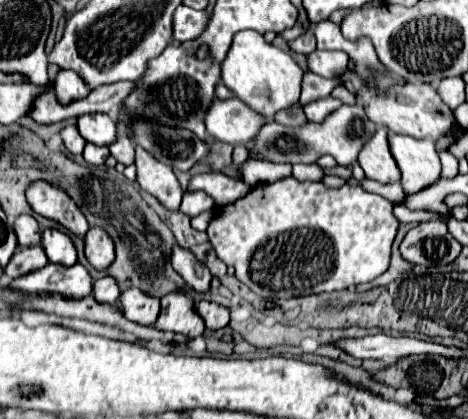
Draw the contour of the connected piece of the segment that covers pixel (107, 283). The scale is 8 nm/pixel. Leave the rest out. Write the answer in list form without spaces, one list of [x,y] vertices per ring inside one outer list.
[[[106,276],[106,278],[100,278],[92,284],[92,296],[100,304],[114,304],[120,296],[120,290],[118,290],[118,284],[110,276]]]

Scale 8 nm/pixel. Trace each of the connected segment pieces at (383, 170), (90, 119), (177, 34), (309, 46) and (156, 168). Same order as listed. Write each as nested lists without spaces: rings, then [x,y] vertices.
[[[378,128],[376,134],[362,146],[358,154],[358,164],[364,170],[366,178],[376,180],[380,184],[390,184],[400,180],[398,166],[390,156],[388,128]]]
[[[90,114],[90,116],[78,116],[76,120],[78,132],[82,138],[96,146],[108,146],[116,140],[116,124],[106,114]]]
[[[180,4],[174,12],[174,40],[186,42],[198,38],[208,24],[208,14],[204,10],[192,10]]]
[[[304,32],[304,34],[300,34],[296,40],[290,40],[290,42],[288,42],[288,48],[290,48],[292,52],[296,52],[296,54],[304,54],[304,56],[308,56],[310,52],[316,50],[314,34],[312,34],[312,32]]]
[[[136,146],[136,180],[138,184],[142,184],[142,188],[146,188],[146,192],[156,196],[166,208],[170,210],[180,208],[180,200],[184,192],[172,168],[168,164],[162,164],[150,152],[138,146]]]

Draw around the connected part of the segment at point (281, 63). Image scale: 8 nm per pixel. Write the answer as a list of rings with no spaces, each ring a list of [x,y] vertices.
[[[242,30],[234,36],[230,52],[222,62],[222,82],[234,92],[236,98],[266,118],[272,118],[276,112],[286,110],[298,102],[302,76],[304,70],[290,54],[268,44],[258,32],[252,30]]]

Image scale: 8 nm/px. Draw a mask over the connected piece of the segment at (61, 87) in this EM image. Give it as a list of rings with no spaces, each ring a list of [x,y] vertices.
[[[62,70],[56,78],[56,96],[58,100],[62,100],[62,104],[68,104],[74,98],[82,98],[88,96],[88,88],[86,84],[80,80],[78,74],[72,74],[68,70]]]

